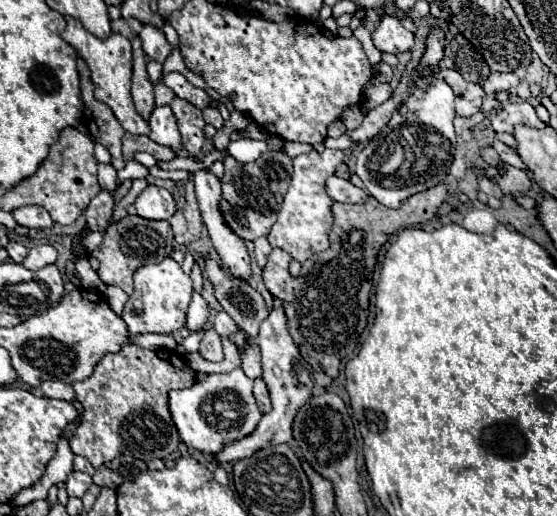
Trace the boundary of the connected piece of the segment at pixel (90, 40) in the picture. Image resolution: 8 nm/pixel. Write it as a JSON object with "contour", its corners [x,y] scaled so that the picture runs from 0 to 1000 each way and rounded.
{"contour":[[[118,33],[122,37],[122,52],[115,56],[111,72],[115,79],[122,79],[129,91],[140,95],[140,107],[154,114],[162,141],[165,141],[165,161],[169,161],[169,180],[172,192],[187,196],[208,223],[208,231],[215,234],[215,242],[233,254],[233,258],[248,258],[248,262],[266,262],[269,246],[266,238],[244,219],[241,200],[237,200],[237,184],[233,184],[233,153],[237,153],[237,91],[233,79],[219,68],[201,64],[194,76],[176,76],[165,64],[158,64],[147,45],[140,37]]]}

